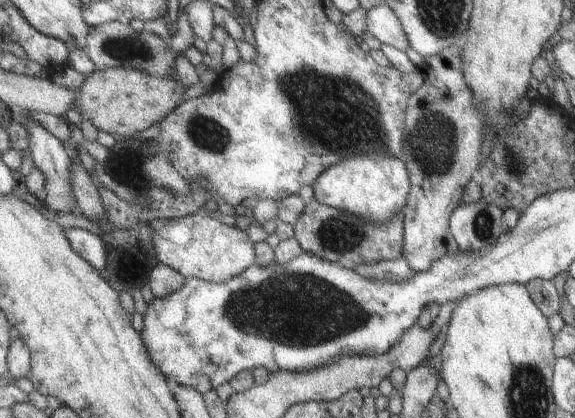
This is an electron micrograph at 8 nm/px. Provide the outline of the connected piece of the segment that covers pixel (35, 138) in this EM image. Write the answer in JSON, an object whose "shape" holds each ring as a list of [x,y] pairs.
{"shape":[[[31,117],[28,118],[28,126],[26,127],[30,135],[30,149],[32,152],[31,157],[35,162],[35,165],[40,168],[44,175],[47,177],[46,184],[46,197],[47,199],[43,203],[49,209],[56,211],[56,213],[74,213],[77,216],[82,216],[83,213],[76,203],[75,195],[73,194],[73,187],[71,184],[71,167],[73,161],[71,160],[69,148],[64,146],[64,141],[54,137],[44,125],[36,123]]]}

